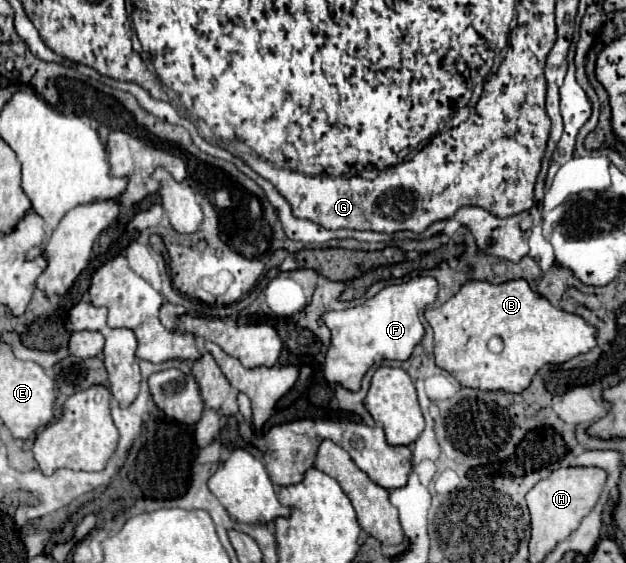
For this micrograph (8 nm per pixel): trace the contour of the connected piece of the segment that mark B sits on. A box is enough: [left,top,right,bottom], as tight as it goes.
[425,280,597,394]

